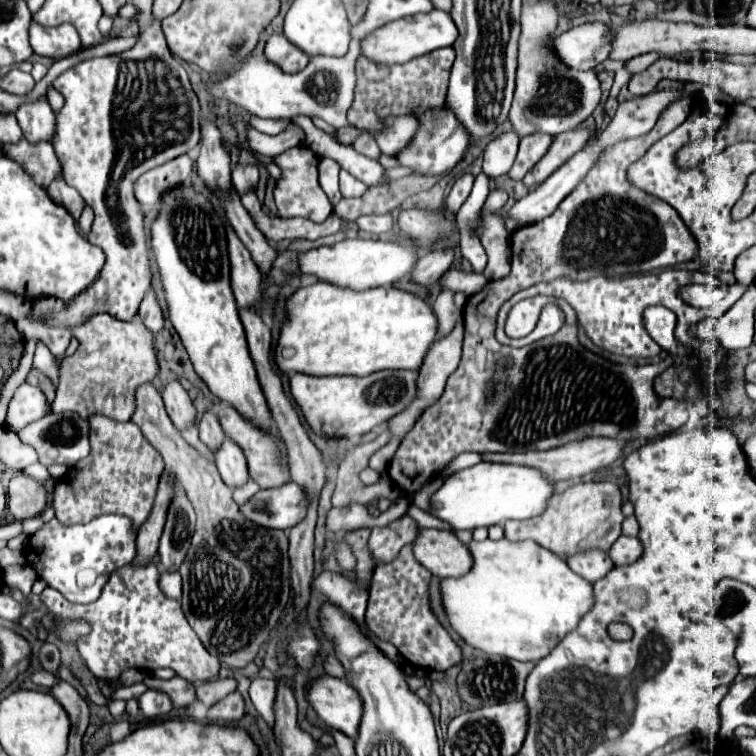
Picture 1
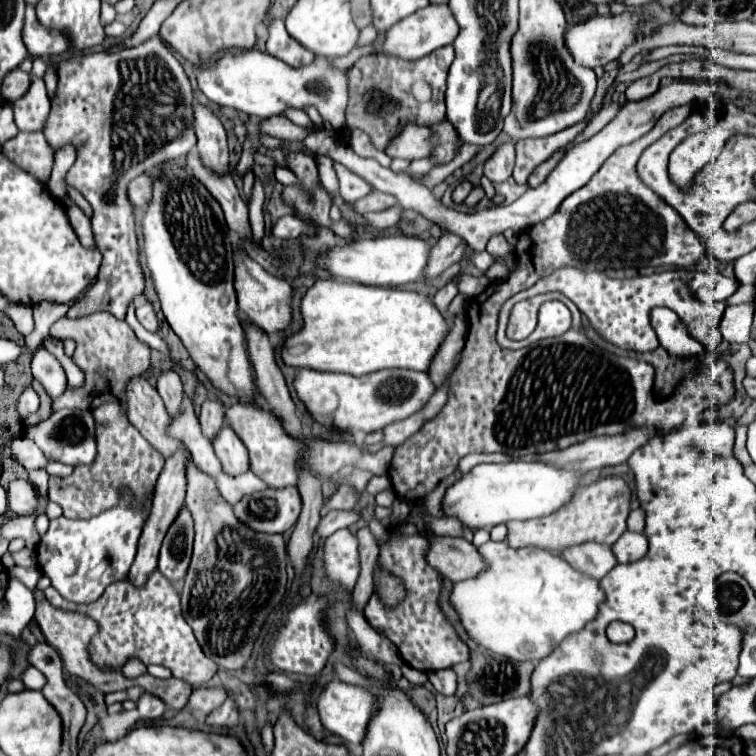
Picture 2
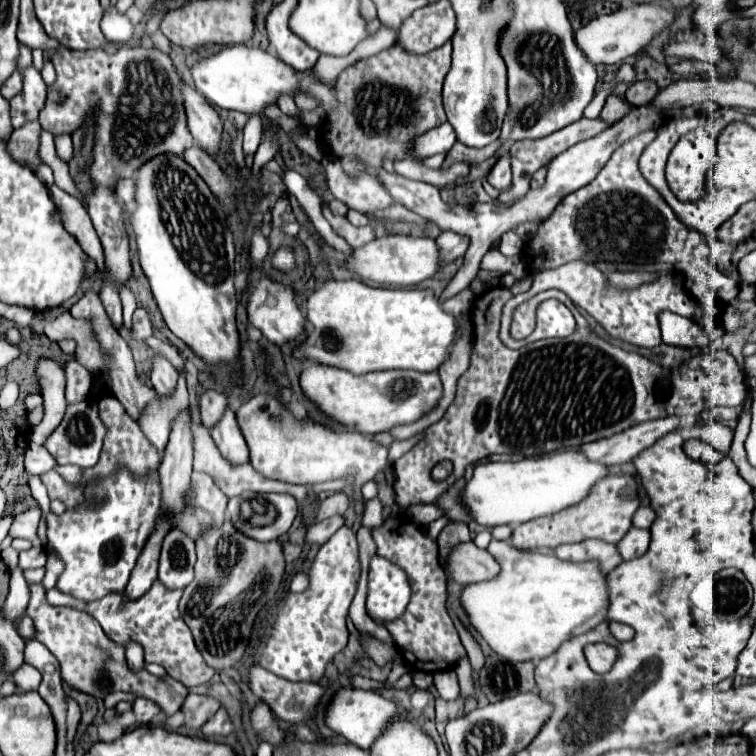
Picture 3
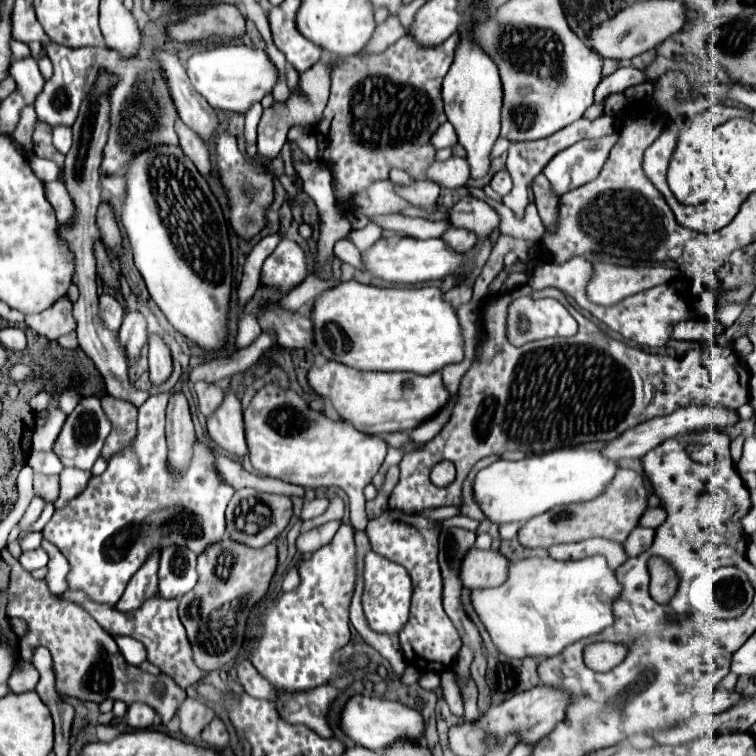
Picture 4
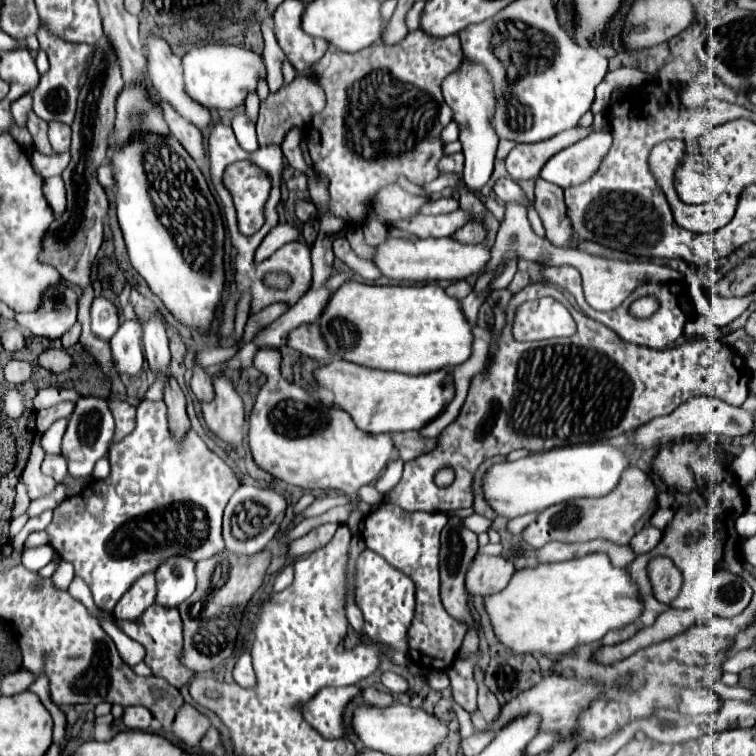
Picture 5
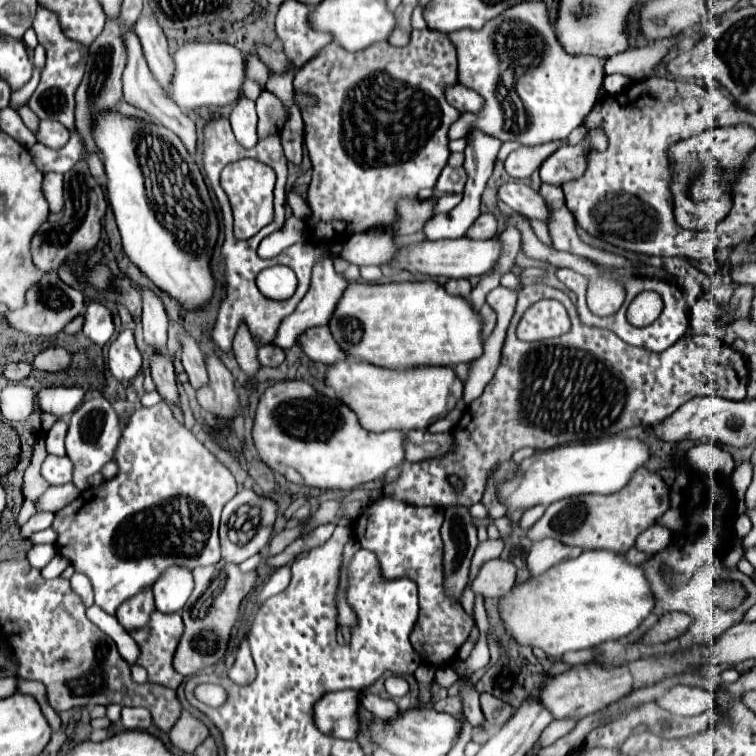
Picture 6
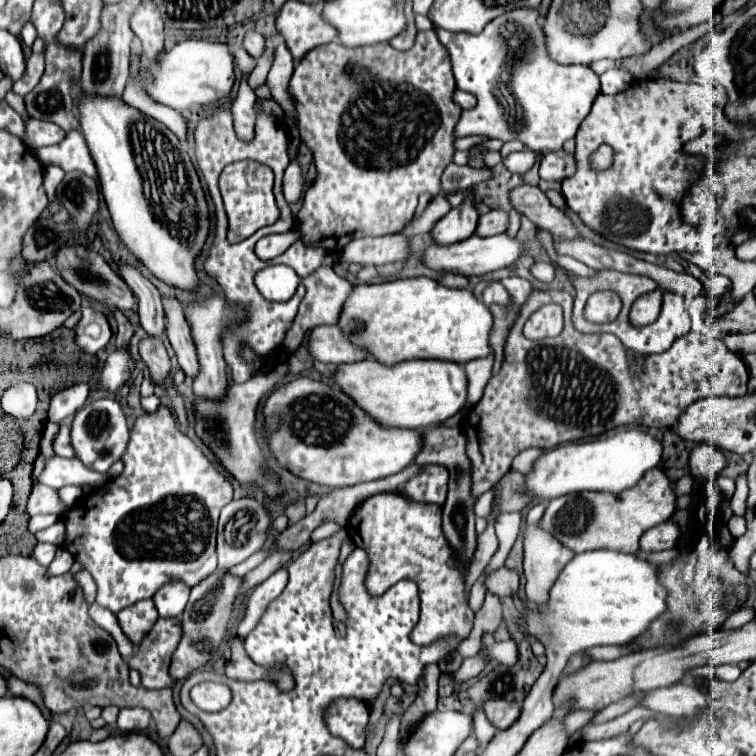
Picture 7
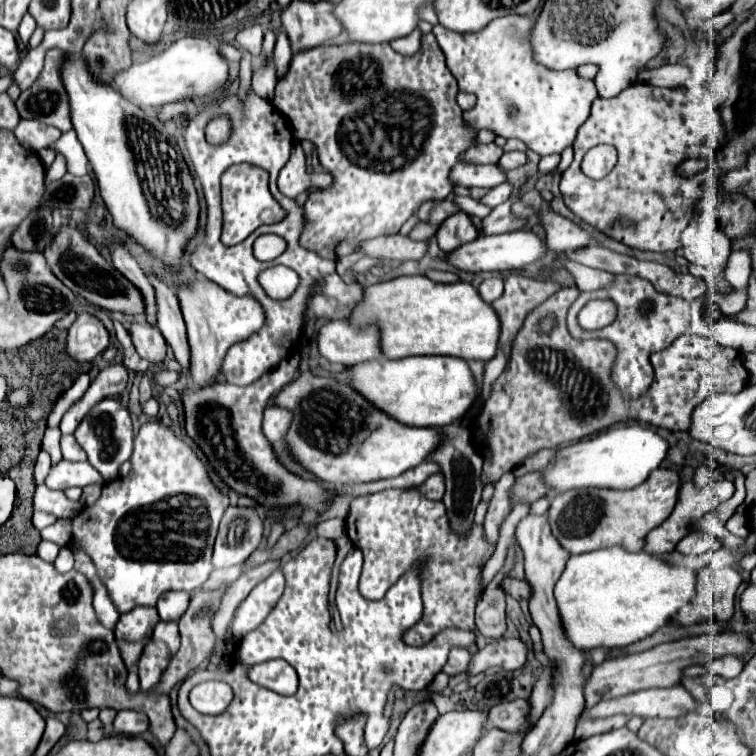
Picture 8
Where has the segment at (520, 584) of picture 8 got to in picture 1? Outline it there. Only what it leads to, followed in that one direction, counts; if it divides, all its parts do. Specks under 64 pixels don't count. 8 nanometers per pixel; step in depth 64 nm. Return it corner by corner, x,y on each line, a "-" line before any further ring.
420,530
420,536
414,540
414,554
438,578
460,578
472,568
472,556
466,544
454,532
446,530

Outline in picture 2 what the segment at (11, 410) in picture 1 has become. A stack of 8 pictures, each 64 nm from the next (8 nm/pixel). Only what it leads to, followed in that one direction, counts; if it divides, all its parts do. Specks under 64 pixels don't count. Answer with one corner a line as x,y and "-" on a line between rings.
32,388
24,390
24,392
22,392
22,396
20,396
20,402
18,402
18,412
20,412
20,416
22,416
22,418
26,418
28,414
36,412
36,410
38,410
38,404
40,404
38,394
36,394

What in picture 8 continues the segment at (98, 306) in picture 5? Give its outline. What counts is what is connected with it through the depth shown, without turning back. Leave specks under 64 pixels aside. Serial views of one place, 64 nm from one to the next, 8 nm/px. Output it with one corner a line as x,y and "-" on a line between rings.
80,314
66,336
66,354
76,362
92,362
108,348
108,332
90,314

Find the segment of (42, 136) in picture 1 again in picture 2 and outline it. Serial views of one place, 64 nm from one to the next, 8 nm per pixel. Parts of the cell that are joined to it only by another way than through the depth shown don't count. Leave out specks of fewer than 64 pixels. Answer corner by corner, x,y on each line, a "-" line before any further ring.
30,74
28,92
22,98
14,100
12,108
14,108
14,122
20,130
42,130
50,110
50,100
44,80

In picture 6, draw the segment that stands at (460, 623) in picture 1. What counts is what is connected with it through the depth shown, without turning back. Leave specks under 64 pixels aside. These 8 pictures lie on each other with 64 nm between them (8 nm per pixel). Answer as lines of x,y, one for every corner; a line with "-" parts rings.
586,550
578,558
560,562
558,566
550,568
540,578
528,578
526,584
514,586
508,596
500,602
500,614
506,624
506,630
522,644
522,636
528,636
530,646
542,648
550,658
552,664
560,664
562,656
570,650
594,648
608,640
620,640
636,630
648,614
654,610
656,598
650,588
650,582
644,576
642,566
628,562
624,556
610,552
610,550

